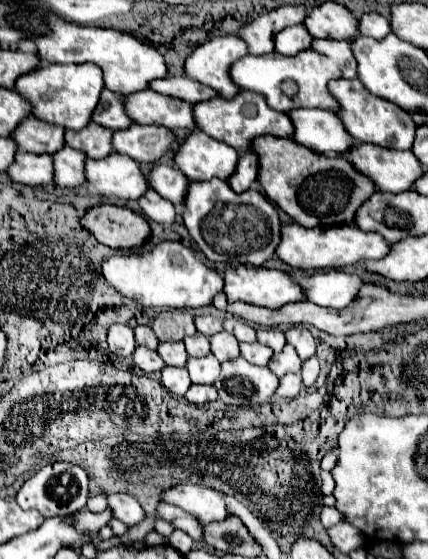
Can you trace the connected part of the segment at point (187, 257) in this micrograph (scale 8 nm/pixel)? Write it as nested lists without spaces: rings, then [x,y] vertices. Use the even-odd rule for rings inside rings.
[[[160,242],[152,248],[126,254],[126,256],[112,256],[102,262],[102,274],[108,278],[108,284],[116,286],[118,292],[128,296],[130,300],[138,302],[144,308],[174,308],[174,310],[184,310],[184,308],[200,308],[200,306],[210,306],[214,296],[224,290],[224,276],[208,268],[204,262],[200,262],[190,248],[186,248],[180,242]]]

